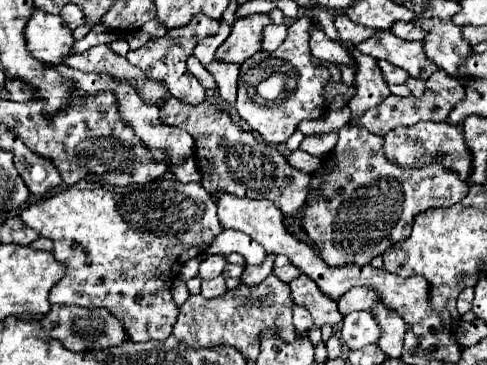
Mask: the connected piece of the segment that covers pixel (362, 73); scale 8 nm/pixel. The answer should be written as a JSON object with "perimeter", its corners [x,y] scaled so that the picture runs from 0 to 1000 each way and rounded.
{"perimeter":[[[719,132],[715,148],[723,153],[727,175],[731,175],[731,208],[727,208],[727,236],[735,247],[731,268],[723,268],[723,279],[715,285],[723,318],[719,318],[719,340],[731,334],[731,323],[739,323],[752,301],[772,296],[789,268],[797,268],[801,247],[797,230],[789,225],[789,208],[780,197],[776,170],[756,153],[735,142],[731,132]]]}

